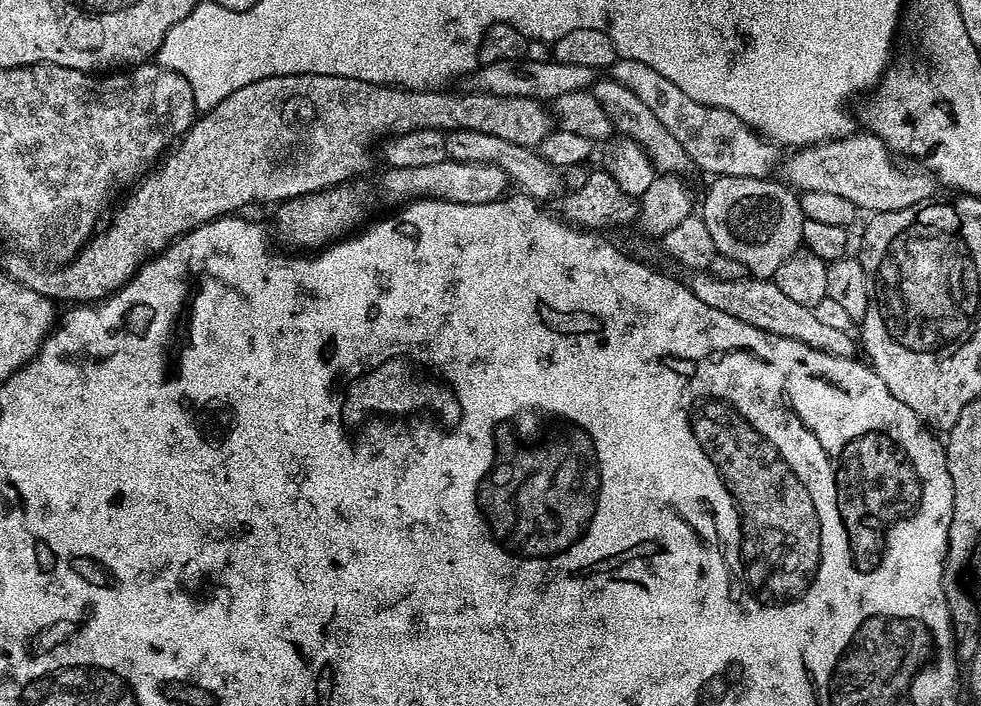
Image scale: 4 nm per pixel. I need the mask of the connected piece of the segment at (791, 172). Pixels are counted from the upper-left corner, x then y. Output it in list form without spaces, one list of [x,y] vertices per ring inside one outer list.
[[[860,130],[851,136],[843,136],[841,140],[826,140],[823,144],[810,144],[793,152],[796,153],[782,164],[783,179],[793,189],[839,194],[854,202],[857,209],[864,211],[865,208],[868,214],[915,208],[931,201],[938,189],[938,181],[927,167],[915,168],[912,165],[915,163],[897,162],[882,138],[870,131]]]

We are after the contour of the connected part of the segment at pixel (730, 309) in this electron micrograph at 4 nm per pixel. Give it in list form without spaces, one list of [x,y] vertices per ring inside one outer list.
[[[707,271],[692,272],[689,277],[686,283],[694,298],[706,302],[706,306],[714,306],[714,310],[722,310],[722,314],[730,314],[730,318],[738,318],[738,322],[746,322],[746,326],[754,326],[769,336],[802,342],[831,356],[857,355],[858,344],[852,332],[826,326],[814,315],[814,308],[798,306],[798,302],[793,302],[783,290],[778,290],[775,279],[759,280],[756,276],[746,275],[741,280],[723,280]]]

